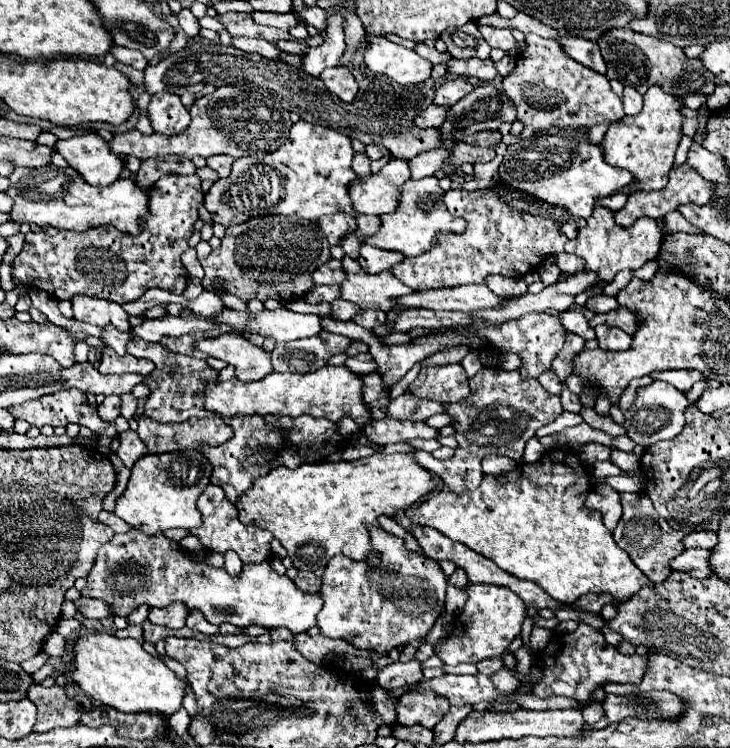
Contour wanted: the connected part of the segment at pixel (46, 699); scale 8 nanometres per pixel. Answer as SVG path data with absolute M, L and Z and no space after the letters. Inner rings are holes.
M30 686L26 698L38 708L34 732L48 732L56 726L78 726L80 716L92 710L86 694L76 694L76 700L70 700L60 686Z

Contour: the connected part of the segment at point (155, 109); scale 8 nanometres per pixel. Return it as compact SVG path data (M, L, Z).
M154 94L148 104L148 118L156 132L172 136L188 126L190 114L178 94Z

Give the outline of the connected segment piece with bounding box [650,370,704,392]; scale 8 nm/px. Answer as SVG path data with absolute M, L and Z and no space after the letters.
M664 370L664 372L652 372L650 378L668 382L668 384L672 384L674 388L678 388L680 392L686 392L686 390L692 388L694 382L702 380L704 376L702 376L700 372L696 372L696 370L668 370L668 372Z

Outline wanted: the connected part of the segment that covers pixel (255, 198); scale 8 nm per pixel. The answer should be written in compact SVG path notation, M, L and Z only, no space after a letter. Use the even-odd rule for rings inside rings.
M300 120L300 122L292 124L286 144L282 144L276 152L264 154L260 158L256 158L256 156L238 158L232 164L230 176L216 180L212 184L212 188L206 192L204 206L210 212L212 220L222 226L242 224L250 216L264 216L264 214L286 214L286 216L316 220L324 214L334 214L336 210L344 210L346 214L352 214L356 218L358 214L352 210L350 196L348 196L348 182L358 178L352 170L352 156L354 156L354 150L350 146L348 136L344 136L332 128Z

